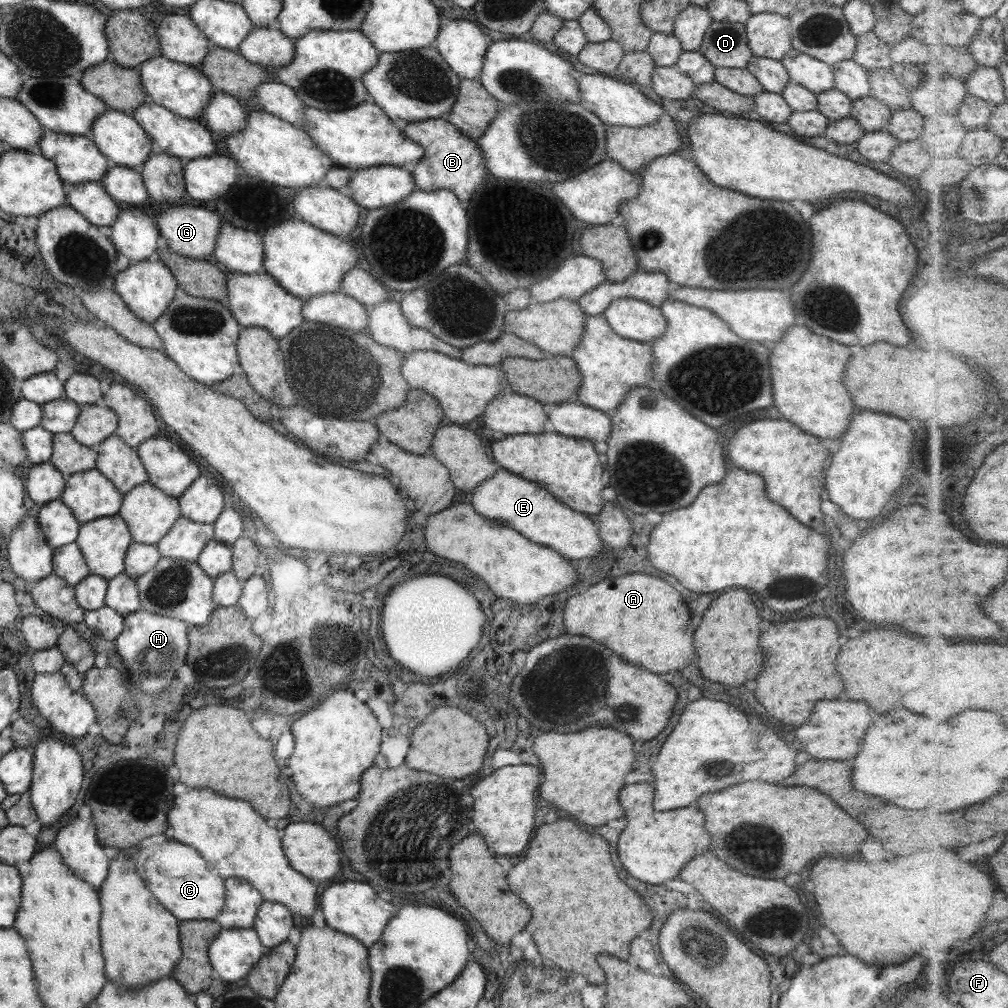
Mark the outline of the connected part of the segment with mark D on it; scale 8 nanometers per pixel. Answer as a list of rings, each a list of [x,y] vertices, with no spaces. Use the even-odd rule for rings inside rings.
[[[712,21],[703,35],[698,52],[715,69],[746,68],[747,61],[752,57],[744,25],[729,21]]]

